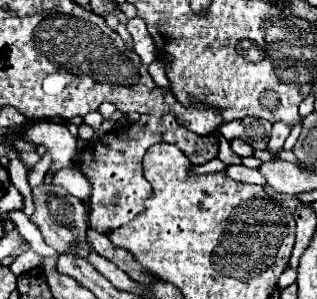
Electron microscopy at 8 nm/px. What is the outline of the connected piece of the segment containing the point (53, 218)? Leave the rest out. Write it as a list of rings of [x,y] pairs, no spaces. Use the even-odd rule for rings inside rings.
[[[40,184],[32,190],[32,196],[34,196],[36,210],[30,220],[38,226],[46,244],[56,248],[62,254],[64,250],[68,250],[72,242],[80,242],[80,256],[86,258],[90,244],[86,242],[86,218],[84,218],[86,212],[84,212],[82,200],[70,196],[62,186],[56,186],[56,184]]]

